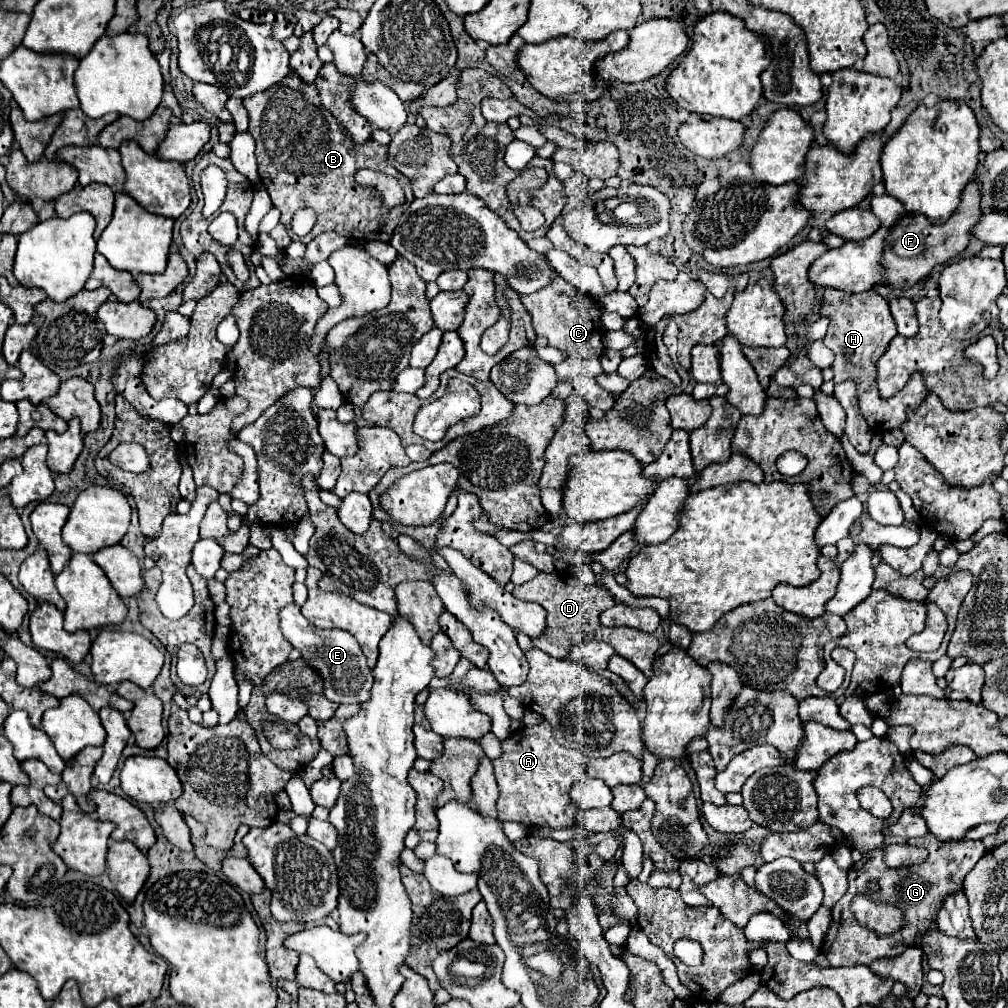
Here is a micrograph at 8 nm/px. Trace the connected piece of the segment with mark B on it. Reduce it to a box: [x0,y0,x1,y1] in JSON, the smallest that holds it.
[244,70,415,244]

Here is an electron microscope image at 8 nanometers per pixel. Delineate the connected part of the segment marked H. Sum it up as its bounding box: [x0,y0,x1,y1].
[822,288,928,434]

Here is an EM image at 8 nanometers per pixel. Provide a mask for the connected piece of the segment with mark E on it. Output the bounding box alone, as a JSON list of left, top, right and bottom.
[280,602,372,702]

